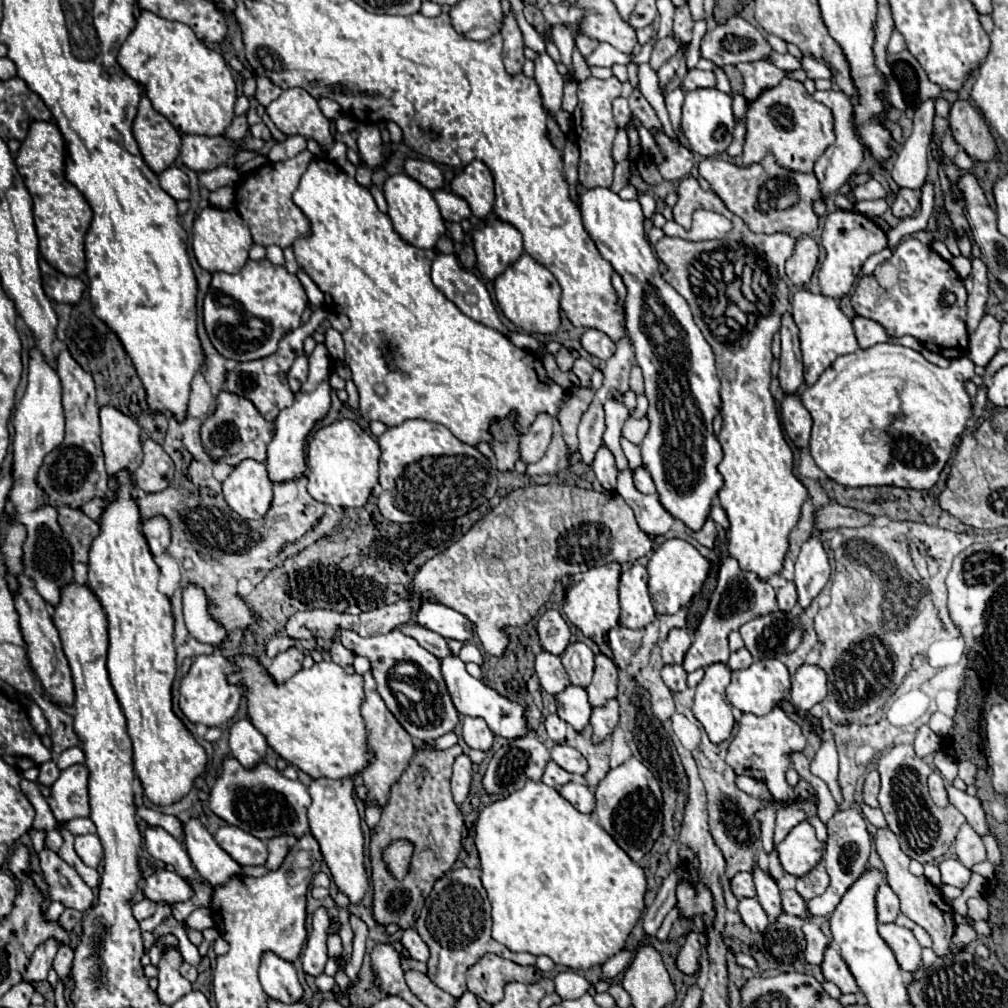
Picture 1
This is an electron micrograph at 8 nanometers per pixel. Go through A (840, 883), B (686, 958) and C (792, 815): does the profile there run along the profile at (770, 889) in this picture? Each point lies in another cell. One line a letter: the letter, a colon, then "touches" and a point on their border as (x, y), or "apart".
A: apart
B: apart
C: apart

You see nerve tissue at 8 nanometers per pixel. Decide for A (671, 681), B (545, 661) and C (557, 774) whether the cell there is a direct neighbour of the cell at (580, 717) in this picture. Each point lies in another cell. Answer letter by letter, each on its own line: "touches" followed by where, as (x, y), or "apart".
A: apart
B: touches (562, 689)
C: apart

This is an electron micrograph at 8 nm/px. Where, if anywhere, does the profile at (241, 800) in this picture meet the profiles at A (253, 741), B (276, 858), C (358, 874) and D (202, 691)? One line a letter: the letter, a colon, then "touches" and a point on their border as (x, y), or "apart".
A: touches (243, 765)
B: touches (281, 835)
C: touches (307, 810)
D: apart

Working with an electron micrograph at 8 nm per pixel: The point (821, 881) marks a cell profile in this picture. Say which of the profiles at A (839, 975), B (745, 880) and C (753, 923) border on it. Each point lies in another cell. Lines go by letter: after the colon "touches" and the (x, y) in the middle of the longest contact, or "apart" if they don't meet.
A: apart
B: apart
C: apart

